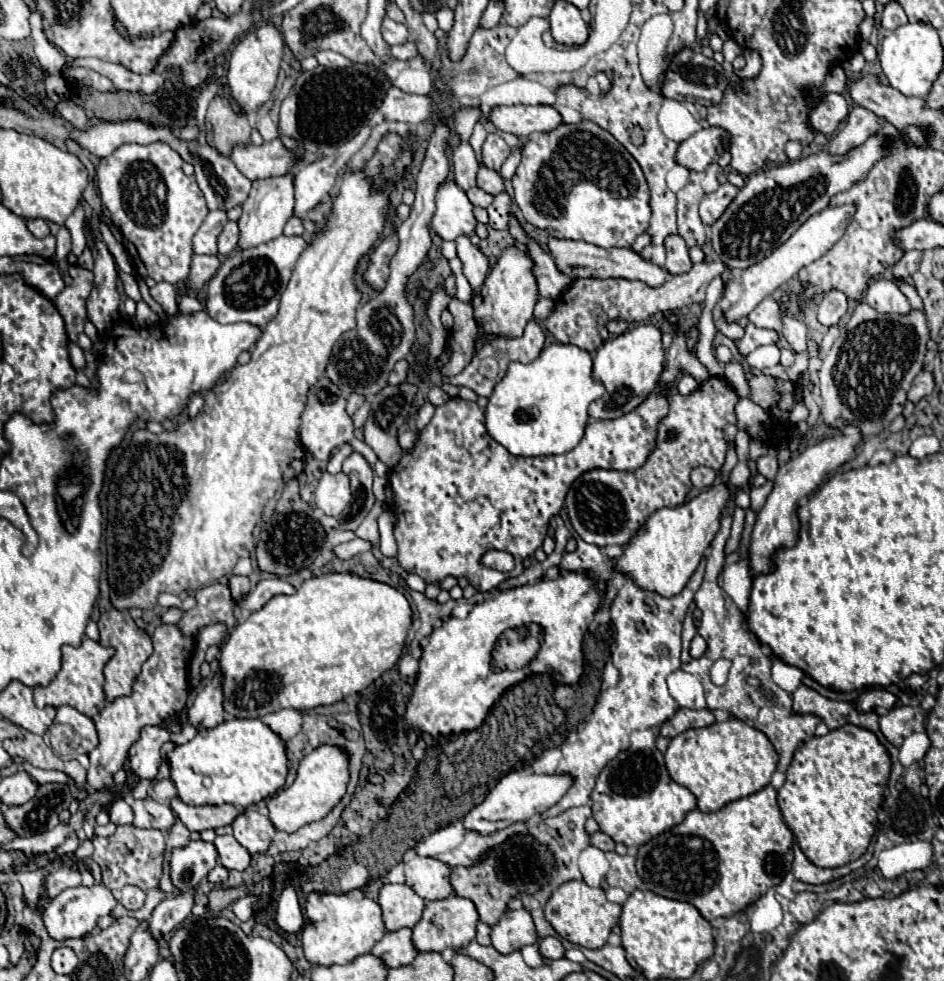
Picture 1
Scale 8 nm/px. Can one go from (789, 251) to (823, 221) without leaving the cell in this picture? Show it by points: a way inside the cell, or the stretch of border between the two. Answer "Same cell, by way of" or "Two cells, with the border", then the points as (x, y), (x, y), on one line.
Same cell, by way of (803, 236)

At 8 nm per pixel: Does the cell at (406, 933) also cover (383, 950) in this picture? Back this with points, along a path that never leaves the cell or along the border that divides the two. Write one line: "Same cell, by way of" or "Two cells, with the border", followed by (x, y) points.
Same cell, by way of (397, 945)

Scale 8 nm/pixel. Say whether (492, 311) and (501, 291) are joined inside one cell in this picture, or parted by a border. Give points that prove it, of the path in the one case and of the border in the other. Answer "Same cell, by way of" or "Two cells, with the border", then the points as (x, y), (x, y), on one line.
Same cell, by way of (494, 312)

